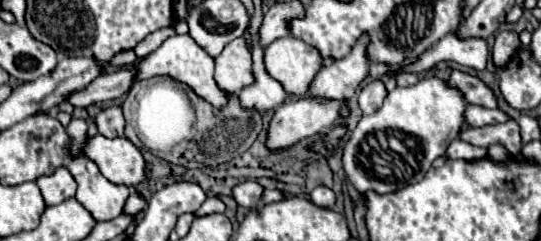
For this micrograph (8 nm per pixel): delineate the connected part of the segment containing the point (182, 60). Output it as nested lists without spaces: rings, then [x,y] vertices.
[[[173,35],[173,37],[165,39],[157,51],[149,53],[143,61],[137,63],[139,73],[137,73],[135,81],[155,77],[155,75],[169,75],[181,83],[187,83],[199,97],[203,97],[215,109],[223,109],[229,103],[229,93],[219,89],[219,85],[213,77],[213,69],[215,69],[215,59],[209,57],[209,53],[201,53],[201,49],[197,49],[197,45],[193,45],[193,39],[189,35]]]

